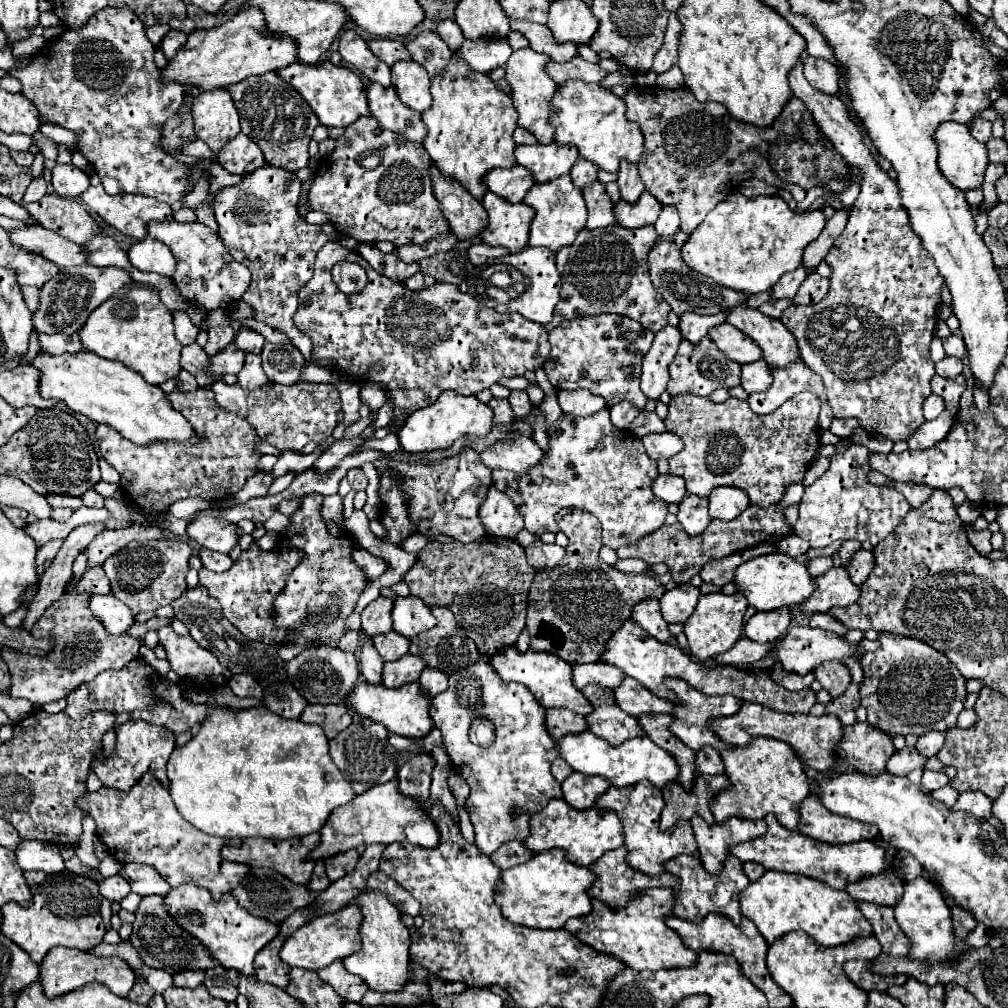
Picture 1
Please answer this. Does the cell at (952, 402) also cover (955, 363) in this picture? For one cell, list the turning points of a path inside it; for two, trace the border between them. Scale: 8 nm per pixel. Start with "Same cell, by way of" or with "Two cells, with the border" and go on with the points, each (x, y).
Two cells, with the border (936, 374), (939, 374), (944, 378), (955, 378), (956, 376), (962, 374)

